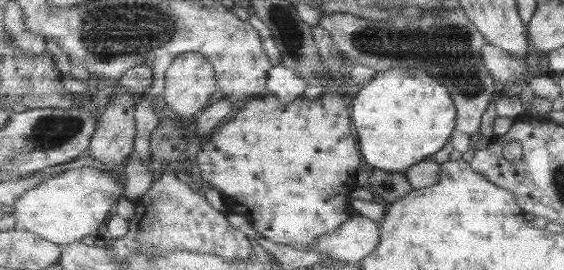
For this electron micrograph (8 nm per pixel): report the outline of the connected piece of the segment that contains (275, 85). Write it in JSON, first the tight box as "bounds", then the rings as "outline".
{"bounds":[270,65,308,104],"outline":[[[278,65],[270,72],[270,91],[286,104],[292,103],[303,97],[308,91],[308,83],[296,70]]]}

